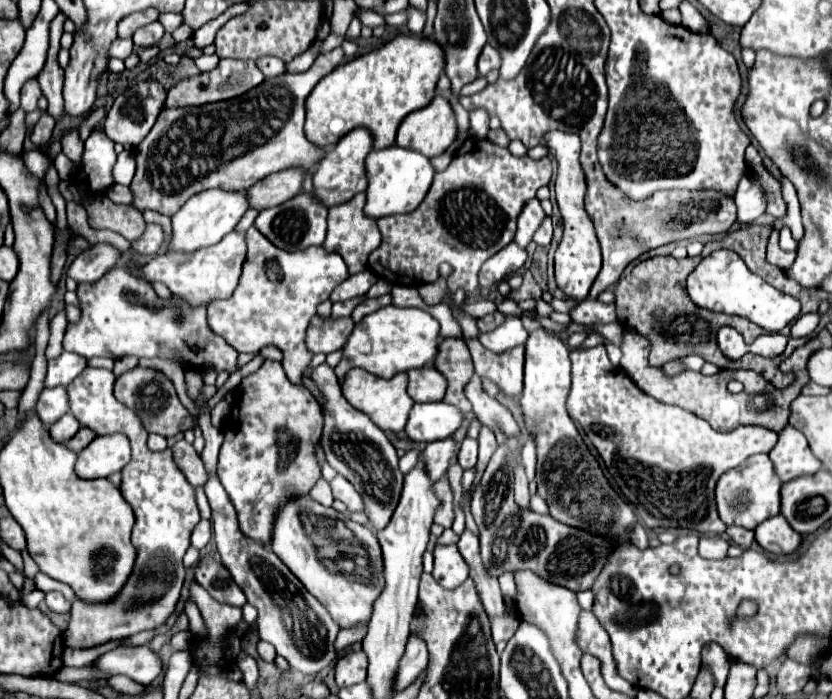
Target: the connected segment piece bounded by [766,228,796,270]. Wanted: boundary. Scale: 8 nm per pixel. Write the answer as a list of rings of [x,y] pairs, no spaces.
[[[774,228],[772,234],[770,234],[770,240],[768,240],[768,258],[766,258],[770,264],[782,268],[782,270],[788,270],[792,266],[792,262],[796,260],[796,252],[786,252],[780,248],[778,244],[778,230]]]

